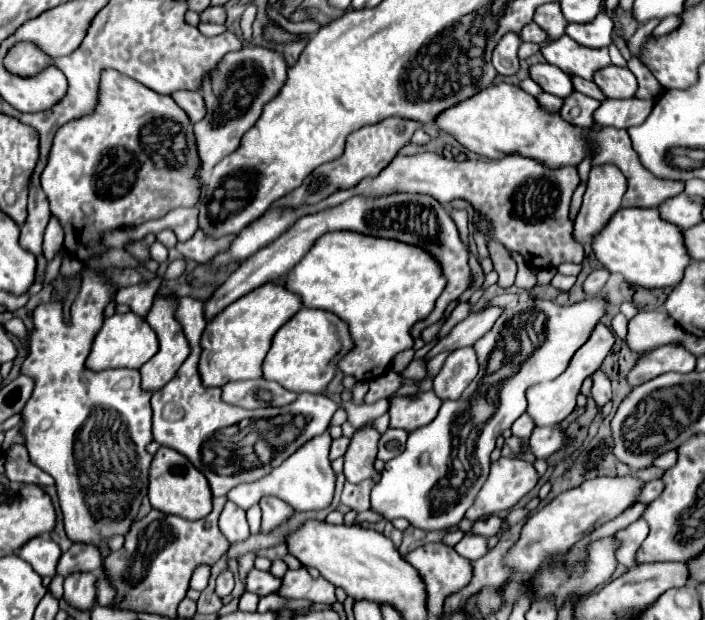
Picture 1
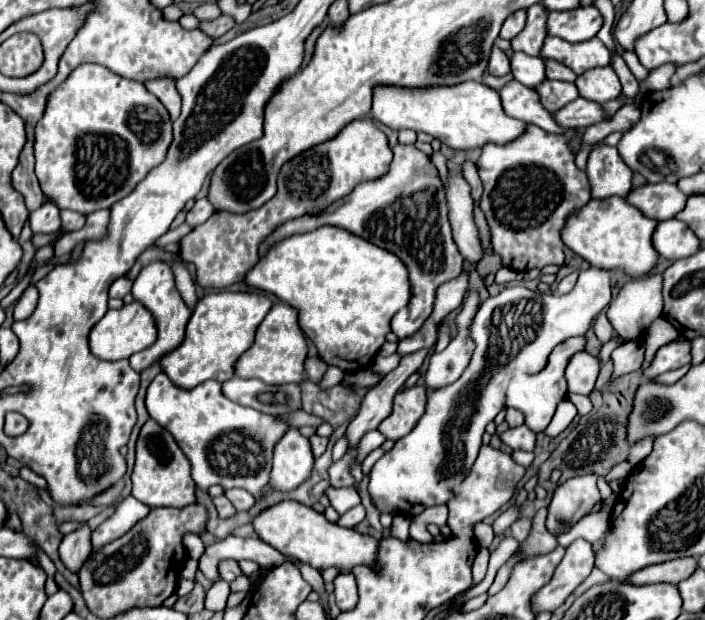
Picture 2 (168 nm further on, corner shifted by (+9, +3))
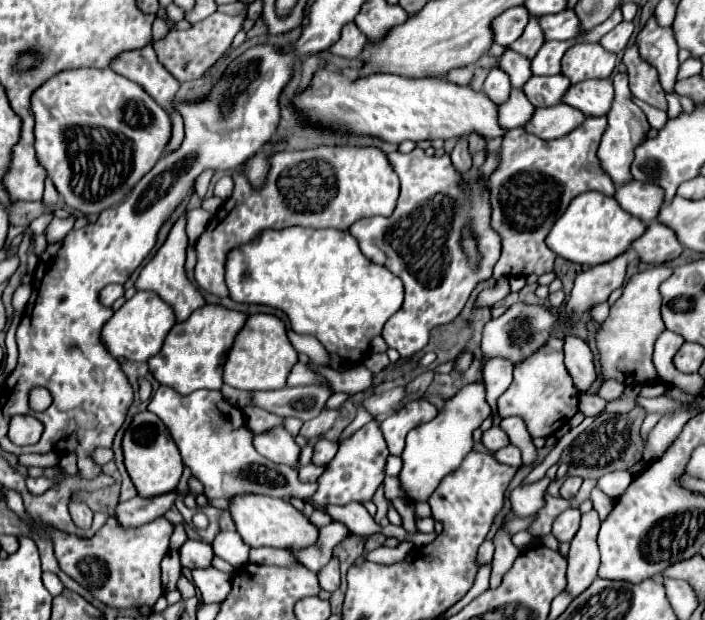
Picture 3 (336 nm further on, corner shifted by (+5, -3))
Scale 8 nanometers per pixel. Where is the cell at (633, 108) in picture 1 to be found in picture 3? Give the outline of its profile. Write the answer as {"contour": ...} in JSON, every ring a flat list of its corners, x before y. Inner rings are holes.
{"contour":[[559,103,555,107,535,109,535,119,531,119,525,129,539,135,541,139,557,139,577,129,585,119,587,115,579,109,569,107,567,103]]}

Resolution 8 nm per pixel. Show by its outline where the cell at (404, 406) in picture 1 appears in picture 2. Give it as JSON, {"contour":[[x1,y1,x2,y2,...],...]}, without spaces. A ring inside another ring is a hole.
{"contour":[[415,385,411,389,397,393,393,413,381,421,379,431,391,441,399,441,415,427,419,417,425,413,425,403,427,403,425,387]]}

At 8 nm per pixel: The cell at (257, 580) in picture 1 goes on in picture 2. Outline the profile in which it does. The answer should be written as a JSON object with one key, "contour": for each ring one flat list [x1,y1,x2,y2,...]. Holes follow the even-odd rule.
{"contour":[[223,559,223,561,219,561,219,573,221,573,221,577,223,577,227,583,231,583,235,577,241,575,241,569,239,569,237,561]]}

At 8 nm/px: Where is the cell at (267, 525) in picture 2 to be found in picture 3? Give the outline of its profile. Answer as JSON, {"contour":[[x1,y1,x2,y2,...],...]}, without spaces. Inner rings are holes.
{"contour":[[241,495,231,499,229,507,239,535,249,547,277,547,301,551,319,541,319,527,309,521,305,513,295,509,289,501,263,497,263,495]]}

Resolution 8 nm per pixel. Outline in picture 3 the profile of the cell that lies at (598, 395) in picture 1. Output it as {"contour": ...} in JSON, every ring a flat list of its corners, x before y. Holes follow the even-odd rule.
{"contour":[[565,337,565,365,573,379,573,387,579,393,587,393,597,379,597,369,593,363,593,353,589,345,577,337]]}

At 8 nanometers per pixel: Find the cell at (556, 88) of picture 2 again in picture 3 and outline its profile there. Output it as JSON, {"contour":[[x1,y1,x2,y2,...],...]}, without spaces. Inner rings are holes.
{"contour":[[553,75,553,77,531,77,523,91,535,103,535,107,553,107,563,101,563,95,571,87,571,81,565,75]]}

